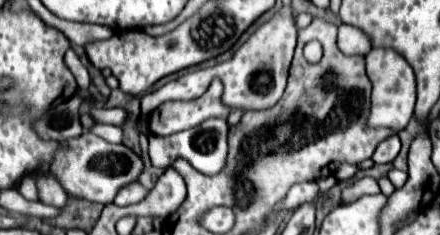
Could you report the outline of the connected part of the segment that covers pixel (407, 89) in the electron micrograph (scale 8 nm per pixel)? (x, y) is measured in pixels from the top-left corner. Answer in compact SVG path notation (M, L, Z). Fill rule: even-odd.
M372 48L366 56L366 74L372 82L372 112L370 112L370 126L384 126L394 130L396 134L404 130L414 116L414 102L416 102L416 78L410 64L388 48Z

